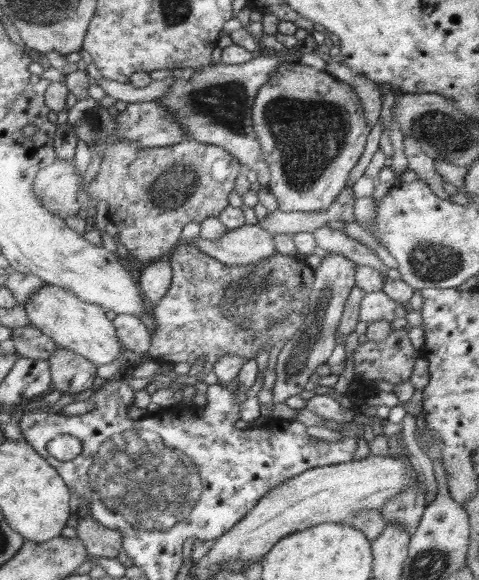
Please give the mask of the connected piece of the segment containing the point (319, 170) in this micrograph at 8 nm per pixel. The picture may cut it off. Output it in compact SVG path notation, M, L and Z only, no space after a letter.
M297 60L278 65L270 82L260 86L252 106L252 123L271 172L268 188L276 197L278 209L287 213L328 210L347 187L350 171L365 151L371 132L360 98L352 86Z

